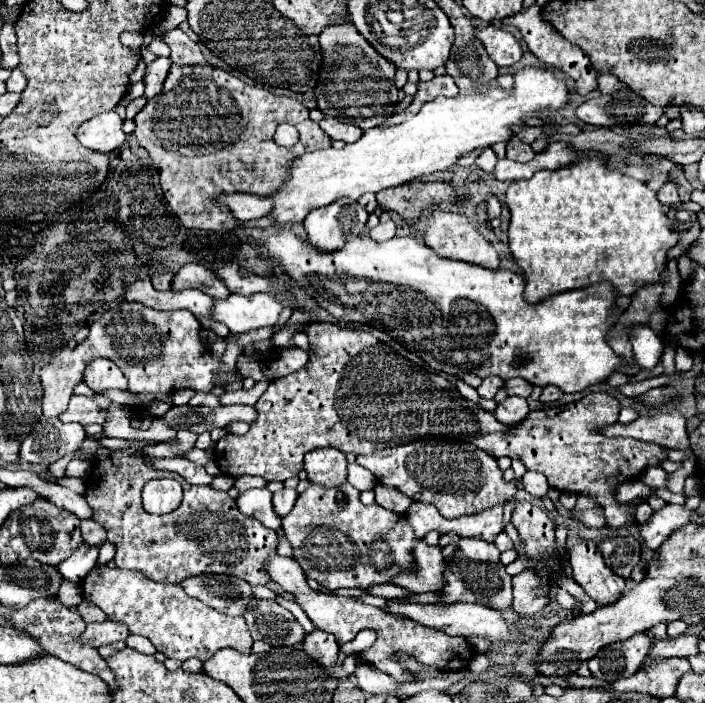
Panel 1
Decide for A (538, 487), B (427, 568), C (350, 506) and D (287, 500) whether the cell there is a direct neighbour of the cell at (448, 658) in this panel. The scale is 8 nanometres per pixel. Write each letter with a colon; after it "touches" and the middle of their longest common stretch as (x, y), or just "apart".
A: apart
B: apart
C: touches (300, 566)
D: apart

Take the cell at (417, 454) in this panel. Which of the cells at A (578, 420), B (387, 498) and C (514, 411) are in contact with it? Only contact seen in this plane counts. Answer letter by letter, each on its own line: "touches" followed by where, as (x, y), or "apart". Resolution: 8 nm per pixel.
A: touches (431, 440)
B: touches (397, 489)
C: apart

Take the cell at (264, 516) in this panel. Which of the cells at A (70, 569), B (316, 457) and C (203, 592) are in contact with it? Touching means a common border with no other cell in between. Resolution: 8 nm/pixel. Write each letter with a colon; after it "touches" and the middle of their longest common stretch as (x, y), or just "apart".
A: apart
B: apart
C: apart

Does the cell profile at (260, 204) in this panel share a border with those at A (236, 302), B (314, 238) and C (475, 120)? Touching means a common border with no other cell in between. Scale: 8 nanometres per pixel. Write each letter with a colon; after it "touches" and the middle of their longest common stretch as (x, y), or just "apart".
A: apart
B: apart
C: touches (272, 204)

